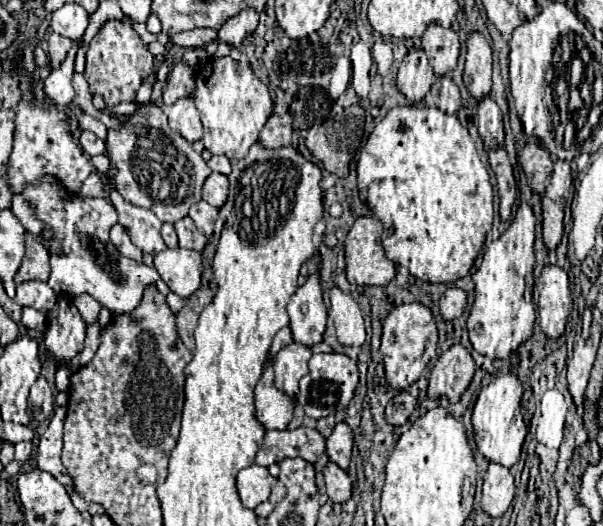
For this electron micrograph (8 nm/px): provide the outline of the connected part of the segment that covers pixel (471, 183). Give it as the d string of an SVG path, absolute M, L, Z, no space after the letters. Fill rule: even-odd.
M434 106L392 108L362 148L356 172L358 188L366 190L368 208L384 224L382 246L388 260L406 266L414 278L432 284L452 284L470 272L492 228L494 192L468 128L456 116L448 116Z

